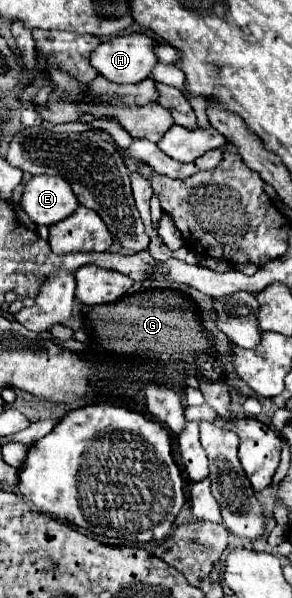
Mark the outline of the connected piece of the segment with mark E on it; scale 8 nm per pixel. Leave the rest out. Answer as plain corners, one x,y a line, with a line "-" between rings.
39,175
25,185
21,207
35,225
53,225
71,215
79,203
65,179

